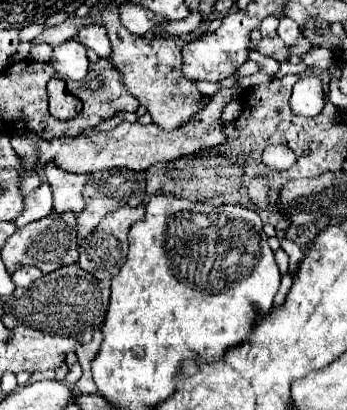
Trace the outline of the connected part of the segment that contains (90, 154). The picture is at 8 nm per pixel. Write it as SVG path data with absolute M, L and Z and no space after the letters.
M237 83L229 88L220 89L217 91L217 95L205 105L203 111L199 111L193 119L189 119L189 123L183 123L181 127L175 127L171 131L161 129L155 123L141 125L139 121L135 121L135 123L123 121L109 131L91 133L91 135L83 135L83 133L79 133L77 137L61 135L61 137L49 139L49 141L39 137L37 133L27 133L27 135L39 147L39 167L43 167L47 163L55 163L57 167L61 167L69 173L95 173L95 171L115 169L115 167L145 171L155 163L175 161L183 155L197 153L199 149L209 149L209 147L225 143L227 137L225 137L223 121L221 121L223 107L229 101L239 100L243 92L243 88Z

